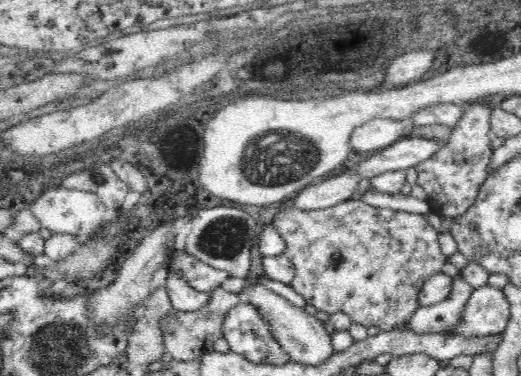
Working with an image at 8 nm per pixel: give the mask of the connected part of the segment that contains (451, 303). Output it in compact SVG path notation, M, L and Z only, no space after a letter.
M457 275L449 297L432 306L419 306L410 323L417 334L441 334L457 328L462 323L463 309L473 293L473 287Z

